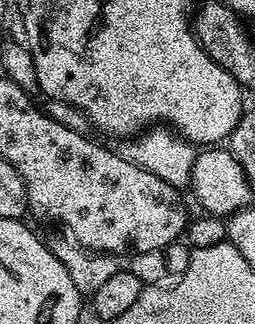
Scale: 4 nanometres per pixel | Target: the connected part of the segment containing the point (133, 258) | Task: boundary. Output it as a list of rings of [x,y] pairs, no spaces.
[[[58,231],[46,239],[46,246],[55,258],[67,268],[68,275],[75,283],[75,288],[78,288],[83,296],[92,296],[101,285],[119,271],[130,271],[145,286],[166,285],[181,278],[190,264],[192,251],[190,247],[187,248],[179,240],[170,245],[165,245],[161,249],[152,249],[151,252],[104,254],[101,251],[92,251],[81,246],[68,231]]]

